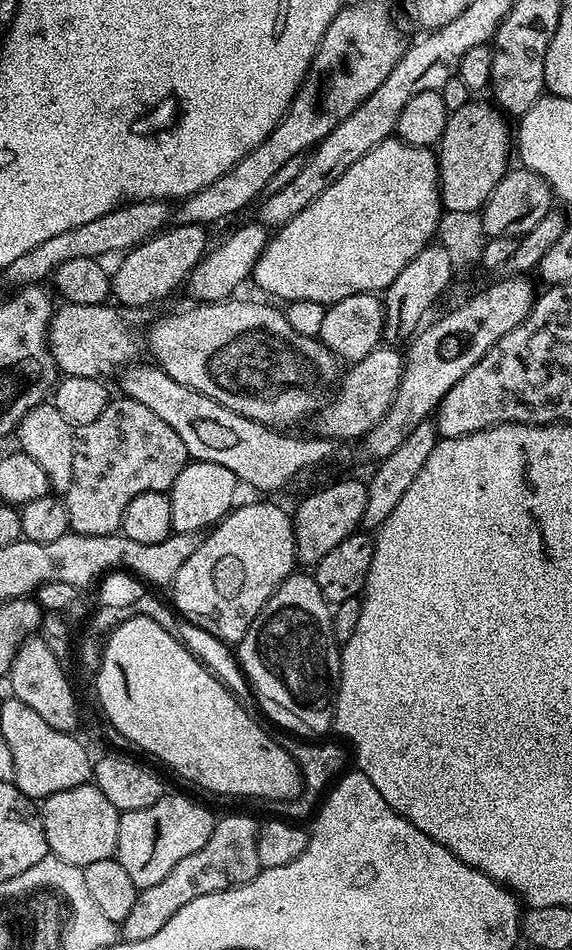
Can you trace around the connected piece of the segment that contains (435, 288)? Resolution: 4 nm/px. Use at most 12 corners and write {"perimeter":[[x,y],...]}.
{"perimeter":[[433,242],[385,289],[385,339],[409,339],[454,273]]}

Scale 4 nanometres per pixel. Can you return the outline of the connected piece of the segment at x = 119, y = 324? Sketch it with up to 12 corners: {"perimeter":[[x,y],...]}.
{"perimeter":[[61,303],[48,349],[64,376],[139,361],[148,308]]}

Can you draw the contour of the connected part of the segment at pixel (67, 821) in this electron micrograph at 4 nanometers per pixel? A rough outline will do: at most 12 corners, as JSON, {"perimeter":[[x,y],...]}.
{"perimeter":[[95,783],[50,794],[49,853],[84,869],[115,857],[121,813]]}

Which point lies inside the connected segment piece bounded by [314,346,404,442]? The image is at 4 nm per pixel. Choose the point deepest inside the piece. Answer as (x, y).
(365, 396)

